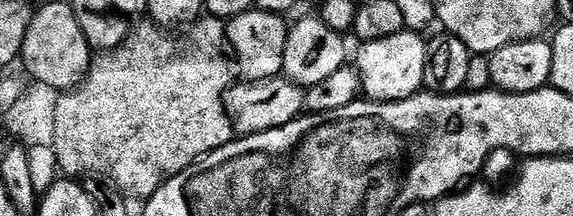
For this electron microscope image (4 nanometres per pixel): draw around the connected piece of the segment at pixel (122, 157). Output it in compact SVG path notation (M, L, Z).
M212 16L202 17L180 32L174 32L172 29L159 26L152 20L142 21L134 26L122 46L116 46L114 50L100 51L92 59L89 73L81 79L81 83L60 95L57 107L54 110L55 136L52 144L57 157L58 167L64 173L66 170L69 173L66 175L69 176L103 174L106 178L112 178L126 195L138 194L141 200L148 200L169 178L173 178L179 172L183 172L188 166L195 165L205 155L210 154L212 150L218 150L220 146L226 146L228 142L232 142L235 137L235 131L233 131L235 122L231 117L230 111L229 114L225 111L225 89L229 86L229 62L225 59L225 50L227 54L226 23L222 19Z

